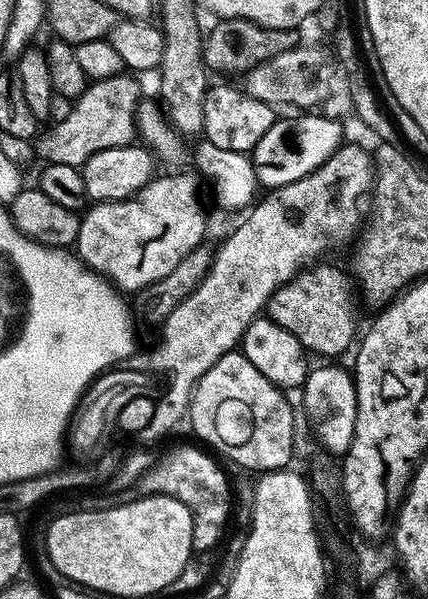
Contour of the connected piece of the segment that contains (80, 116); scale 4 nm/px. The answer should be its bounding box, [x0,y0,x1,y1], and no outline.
[35,74,140,168]

